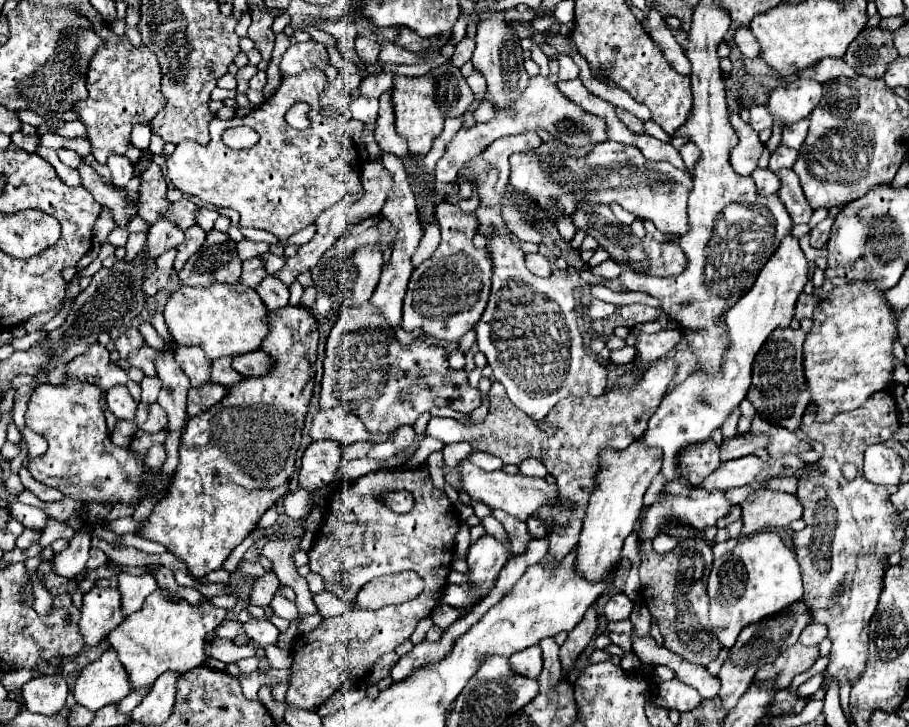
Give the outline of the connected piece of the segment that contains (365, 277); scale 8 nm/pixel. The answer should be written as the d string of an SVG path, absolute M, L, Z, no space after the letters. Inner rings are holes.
M377 243L359 247L355 251L353 263L357 265L357 279L351 289L351 297L347 299L353 305L363 305L369 301L371 291L375 291L375 283L379 281L379 271L383 265L383 253Z

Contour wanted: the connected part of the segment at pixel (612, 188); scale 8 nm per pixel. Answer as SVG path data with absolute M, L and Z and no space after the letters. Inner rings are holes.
M539 131L545 139L537 149L513 153L509 185L515 193L529 197L539 211L555 225L559 235L569 243L575 235L573 213L581 201L621 205L635 217L655 223L661 233L683 235L687 231L687 195L691 191L691 175L675 169L671 163L647 161L635 145L603 141L583 157L573 157L559 139Z

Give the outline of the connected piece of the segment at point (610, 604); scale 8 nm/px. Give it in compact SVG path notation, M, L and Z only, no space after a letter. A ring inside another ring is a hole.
M613 593L603 607L603 613L609 621L623 621L629 617L633 609L633 601L625 593Z

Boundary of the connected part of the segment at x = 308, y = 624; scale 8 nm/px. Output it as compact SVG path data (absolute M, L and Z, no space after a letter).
M319 613L302 617L298 625L298 633L303 635L310 632L316 628L322 622L322 620L323 617Z

